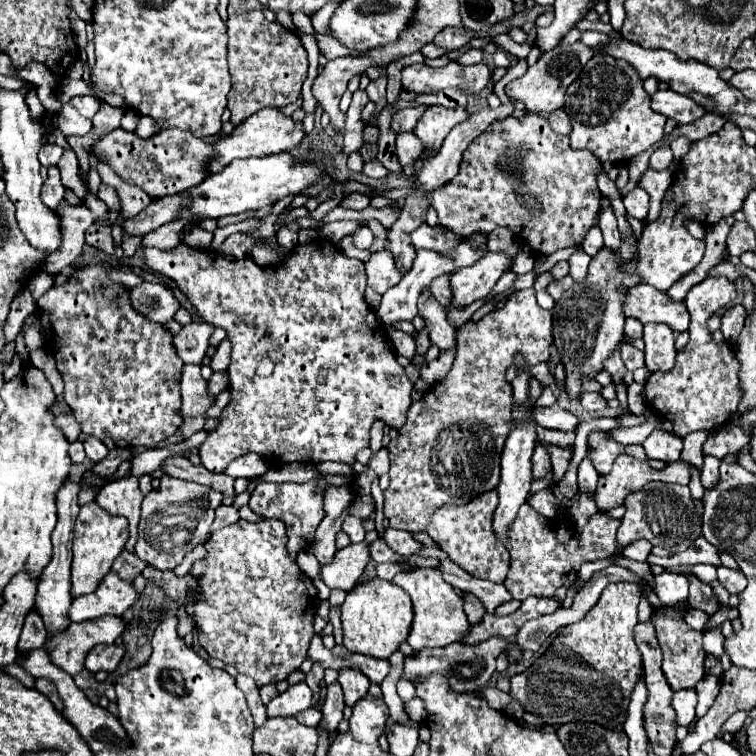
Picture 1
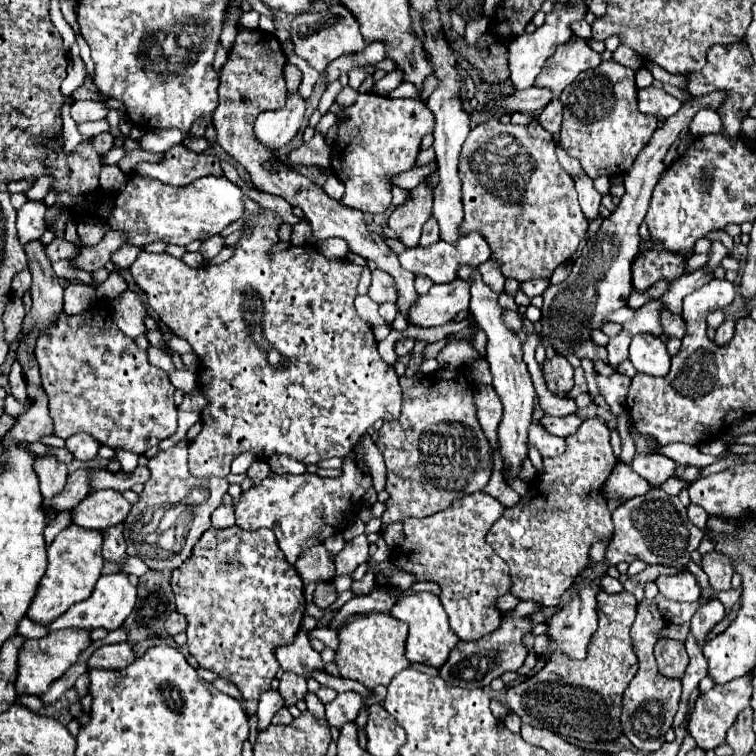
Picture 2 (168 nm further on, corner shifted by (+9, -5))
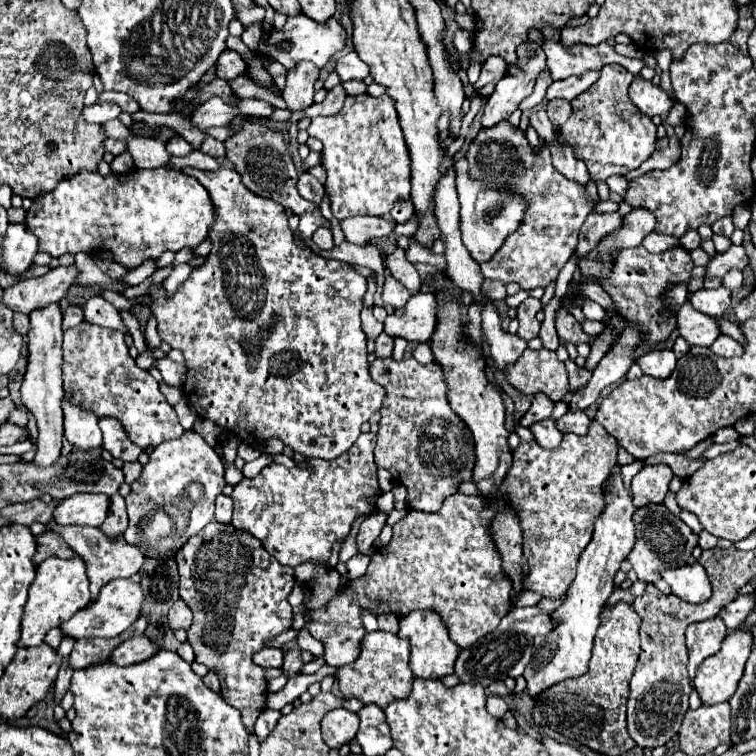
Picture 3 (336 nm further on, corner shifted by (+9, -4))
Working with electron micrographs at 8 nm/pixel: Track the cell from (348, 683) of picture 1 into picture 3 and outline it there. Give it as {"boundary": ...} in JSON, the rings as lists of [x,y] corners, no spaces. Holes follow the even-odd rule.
{"boundary":[[[334,709],[322,719],[322,735],[328,747],[338,749],[356,737],[360,717],[348,709]]]}

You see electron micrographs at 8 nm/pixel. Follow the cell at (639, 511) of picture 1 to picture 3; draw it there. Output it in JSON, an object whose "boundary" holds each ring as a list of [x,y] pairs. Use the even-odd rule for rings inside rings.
{"boundary":[[[652,503],[648,507],[640,507],[634,511],[634,525],[636,525],[636,545],[628,553],[628,561],[636,571],[640,581],[654,583],[660,579],[660,571],[670,567],[680,567],[692,555],[692,549],[698,545],[698,535],[678,517],[674,515],[664,503]]]}

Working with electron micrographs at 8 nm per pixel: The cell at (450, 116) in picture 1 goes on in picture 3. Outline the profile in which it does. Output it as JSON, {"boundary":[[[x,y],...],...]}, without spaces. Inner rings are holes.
{"boundary":[[[368,93],[362,95],[348,95],[344,107],[330,117],[314,117],[308,127],[310,137],[316,137],[324,143],[322,149],[322,167],[328,173],[326,191],[330,193],[332,213],[338,221],[354,217],[354,215],[386,215],[390,213],[392,205],[400,197],[410,195],[410,149],[406,147],[398,113],[390,95],[386,97],[372,97]]]}

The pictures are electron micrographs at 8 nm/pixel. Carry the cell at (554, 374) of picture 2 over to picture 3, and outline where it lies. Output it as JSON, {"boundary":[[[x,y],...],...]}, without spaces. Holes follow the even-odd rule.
{"boundary":[[[526,349],[520,359],[508,367],[506,371],[506,379],[510,381],[512,387],[516,387],[518,391],[526,393],[526,395],[536,395],[538,391],[546,393],[552,401],[560,401],[566,393],[568,393],[568,373],[566,373],[566,367],[562,361],[558,361],[556,353],[554,351],[548,351],[548,349],[538,349],[538,351],[532,351],[532,349]]]}

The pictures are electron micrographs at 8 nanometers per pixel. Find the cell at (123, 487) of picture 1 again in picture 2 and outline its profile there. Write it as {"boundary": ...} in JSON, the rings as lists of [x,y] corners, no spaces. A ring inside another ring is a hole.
{"boundary":[[[116,490],[90,492],[76,508],[70,510],[72,524],[88,530],[104,530],[124,522],[130,512],[130,502]]]}

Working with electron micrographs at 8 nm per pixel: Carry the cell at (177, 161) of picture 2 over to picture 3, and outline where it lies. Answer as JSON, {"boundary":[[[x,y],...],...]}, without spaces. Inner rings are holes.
{"boundary":[[[184,167],[182,173],[196,177],[204,187],[208,187],[208,193],[212,195],[212,201],[216,203],[216,227],[210,231],[212,239],[212,251],[208,253],[208,261],[200,267],[196,267],[190,277],[176,289],[172,297],[166,297],[164,283],[152,285],[148,291],[150,297],[150,309],[158,321],[158,333],[162,341],[172,345],[172,349],[180,349],[186,357],[188,377],[182,385],[184,397],[190,401],[190,405],[196,409],[196,413],[204,419],[210,419],[224,431],[236,435],[242,441],[254,441],[262,443],[268,439],[280,439],[286,447],[290,447],[294,453],[300,453],[308,459],[336,459],[344,451],[348,451],[354,441],[360,435],[360,427],[364,421],[368,421],[376,411],[382,409],[386,399],[386,389],[378,385],[368,371],[368,349],[366,349],[366,333],[360,325],[360,311],[362,311],[362,297],[366,293],[366,277],[354,271],[348,263],[340,263],[334,259],[324,259],[320,255],[314,255],[310,249],[300,249],[294,245],[294,235],[288,227],[286,211],[280,203],[272,199],[264,199],[256,193],[252,193],[240,179],[240,175],[234,169],[218,169],[218,171],[202,171],[194,167]]]}

